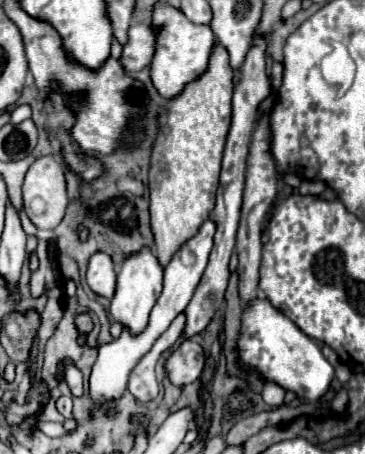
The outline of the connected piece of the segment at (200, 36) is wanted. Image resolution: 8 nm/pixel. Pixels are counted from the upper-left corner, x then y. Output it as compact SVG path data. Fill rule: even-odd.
M158 3L154 7L152 23L160 25L160 35L154 59L150 63L150 77L164 99L174 99L184 91L188 83L196 81L208 69L208 59L216 45L216 35L208 25L194 25L184 17L182 11L174 7L164 7L164 3Z

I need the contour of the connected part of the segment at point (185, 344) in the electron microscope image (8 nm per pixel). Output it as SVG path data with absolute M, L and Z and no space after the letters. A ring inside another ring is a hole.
M186 339L178 345L178 349L166 361L168 379L174 385L188 385L202 375L204 369L204 351L198 343Z

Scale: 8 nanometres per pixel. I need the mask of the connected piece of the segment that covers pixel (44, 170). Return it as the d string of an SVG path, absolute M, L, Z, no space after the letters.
M52 155L40 157L36 159L24 179L22 185L22 195L24 195L24 211L28 213L30 221L38 227L38 229L54 229L62 217L64 211L68 207L68 197L66 197L66 179L64 179L64 165L60 159L54 159Z

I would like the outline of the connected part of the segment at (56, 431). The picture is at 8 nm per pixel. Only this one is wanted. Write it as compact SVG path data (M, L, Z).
M38 421L38 429L42 429L44 433L48 433L52 437L64 437L64 435L70 433L70 431L62 429L62 423L42 423L42 421Z

